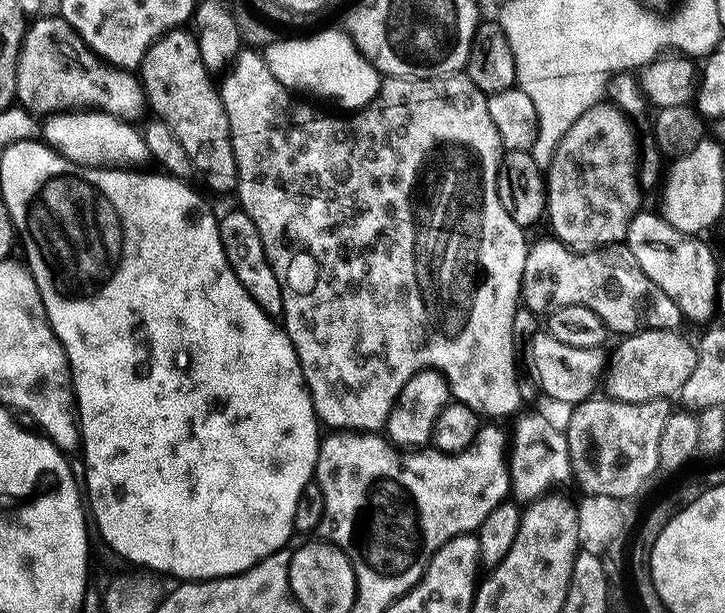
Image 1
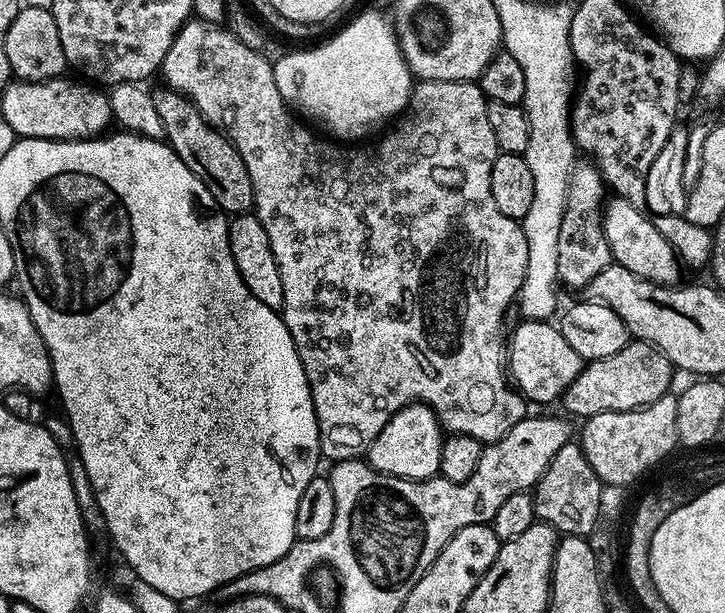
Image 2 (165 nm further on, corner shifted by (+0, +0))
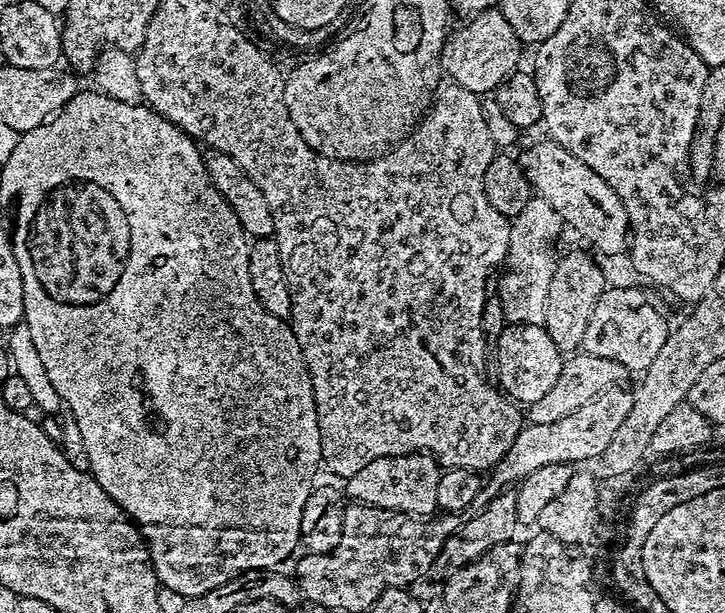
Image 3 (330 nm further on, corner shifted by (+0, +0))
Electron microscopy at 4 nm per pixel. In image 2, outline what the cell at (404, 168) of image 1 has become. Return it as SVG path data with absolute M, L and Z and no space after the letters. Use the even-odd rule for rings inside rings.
M189 18L178 30L160 66L159 75L164 76L168 83L165 85L171 91L187 96L213 128L225 133L238 154L242 154L242 162L246 162L246 174L250 174L254 190L254 215L262 222L266 238L270 238L270 250L274 250L274 258L282 274L284 325L286 330L290 330L290 338L294 338L298 358L306 370L316 421L320 427L323 455L335 462L363 453L370 442L378 438L382 426L390 422L395 412L414 403L432 407L440 420L441 429L449 433L469 436L485 446L501 440L526 415L526 401L506 375L504 315L520 295L520 287L526 278L528 247L521 221L506 218L506 214L502 214L502 210L498 210L498 205L494 203L494 194L490 194L490 170L496 161L498 149L494 130L490 130L490 118L486 118L489 100L484 97L479 83L471 80L420 80L413 87L408 107L379 137L381 140L369 148L360 148L364 146L341 146L328 138L319 140L311 132L311 127L303 128L295 120L297 117L290 111L289 105L285 104L282 94L278 94L272 66L273 61L246 46L227 27L216 22Z

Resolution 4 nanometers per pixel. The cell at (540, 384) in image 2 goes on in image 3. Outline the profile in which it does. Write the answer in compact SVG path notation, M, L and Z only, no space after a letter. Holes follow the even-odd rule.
M508 324L494 342L494 348L499 387L521 405L538 402L538 398L543 398L553 388L558 374L562 374L565 357L560 348L554 346L554 338L550 338L543 324Z

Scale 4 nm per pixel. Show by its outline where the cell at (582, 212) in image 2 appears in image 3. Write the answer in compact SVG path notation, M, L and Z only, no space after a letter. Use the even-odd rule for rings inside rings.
M584 252L561 255L556 262L554 278L550 278L550 294L543 326L550 338L554 338L554 346L558 346L564 354L575 353L583 345L586 325L590 322L590 310L594 310L594 302L602 298L606 287L604 272L596 265L597 257L592 256Z

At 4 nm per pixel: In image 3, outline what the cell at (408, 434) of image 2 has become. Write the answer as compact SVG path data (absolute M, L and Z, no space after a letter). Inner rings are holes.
M427 452L374 458L374 462L362 466L358 474L347 477L342 488L347 499L357 504L373 504L376 508L389 508L395 512L409 512L411 516L428 518L437 511L441 471L440 463Z

